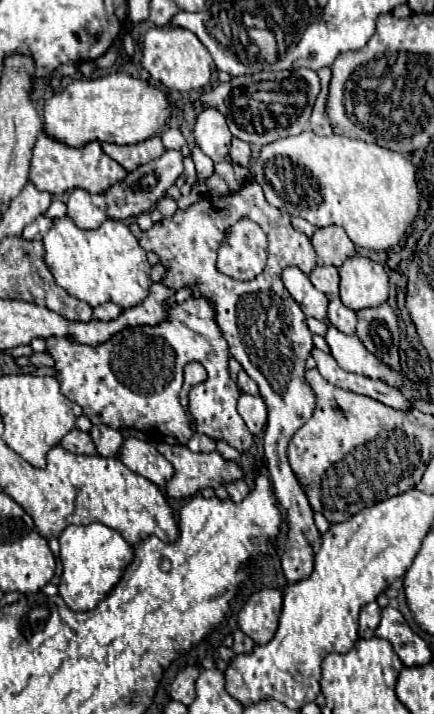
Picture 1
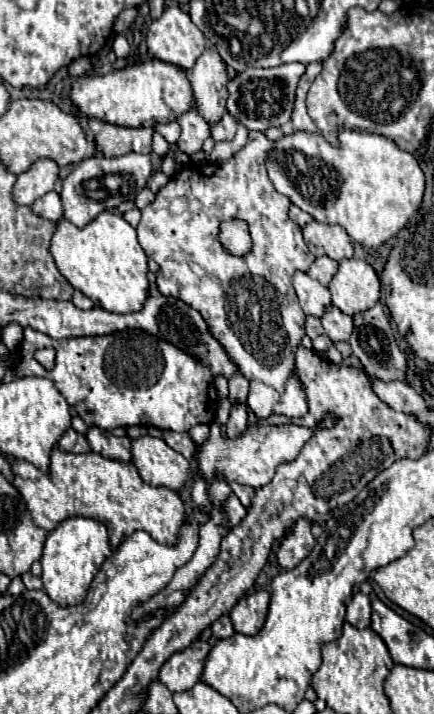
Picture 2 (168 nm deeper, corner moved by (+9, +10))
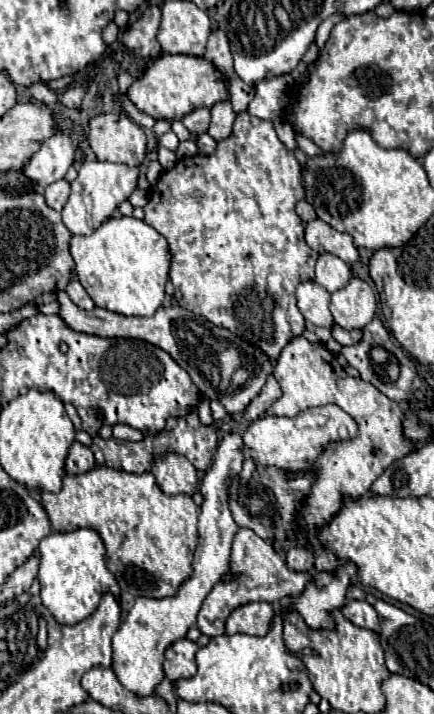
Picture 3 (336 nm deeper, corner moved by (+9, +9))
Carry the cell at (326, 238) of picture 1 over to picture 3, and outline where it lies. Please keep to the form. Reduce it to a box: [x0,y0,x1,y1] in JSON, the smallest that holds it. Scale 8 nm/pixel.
[306,218,358,264]

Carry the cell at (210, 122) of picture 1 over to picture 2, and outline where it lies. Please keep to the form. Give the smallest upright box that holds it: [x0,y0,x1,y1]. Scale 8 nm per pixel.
[188,49,228,125]

